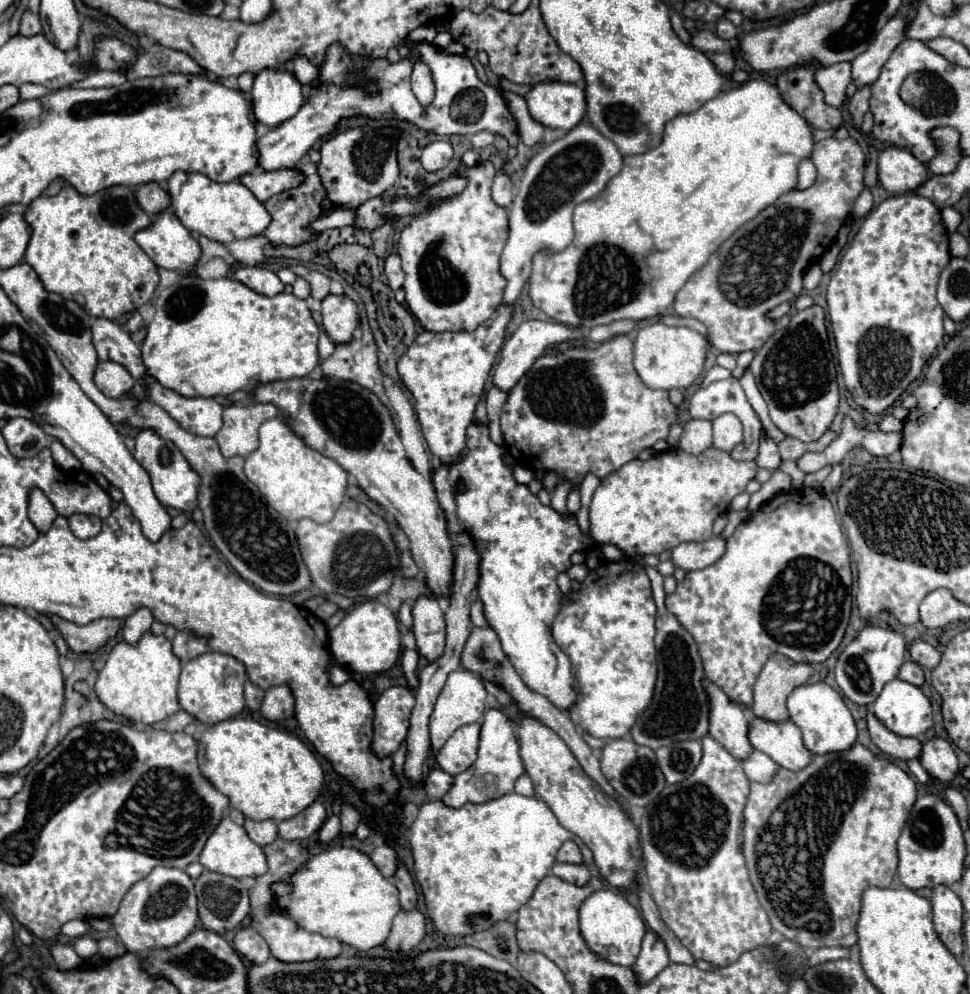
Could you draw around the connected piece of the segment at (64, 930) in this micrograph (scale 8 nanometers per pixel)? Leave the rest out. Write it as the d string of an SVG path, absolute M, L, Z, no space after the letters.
M69 920L61 926L61 934L71 936L71 938L79 938L79 936L85 936L89 932L91 932L91 926L83 920Z

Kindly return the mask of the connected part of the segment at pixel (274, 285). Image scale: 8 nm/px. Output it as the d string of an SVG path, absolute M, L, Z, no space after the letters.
M241 266L235 270L235 278L263 296L275 296L275 294L283 292L283 284L277 278L277 274L267 270L267 268Z

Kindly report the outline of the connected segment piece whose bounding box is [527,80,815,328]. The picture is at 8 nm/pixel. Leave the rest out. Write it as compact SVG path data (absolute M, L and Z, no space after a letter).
M749 80L745 84L741 84L739 88L733 88L729 92L723 92L723 96L717 96L709 102L705 102L699 110L691 112L691 114L683 114L673 118L671 122L667 122L665 126L665 134L663 140L657 148L645 152L645 154L637 154L637 156L627 156L623 158L623 170L607 184L605 192L601 192L599 198L589 200L585 204L579 204L575 208L575 240L569 244L569 248L565 252L559 254L537 254L533 260L533 272L529 276L529 296L531 302L541 308L547 316L551 316L553 320L567 324L567 326L601 326L601 324L609 324L613 320L651 320L651 318L659 318L663 316L673 300L675 294L683 288L683 284L705 266L705 262L709 260L709 256L741 226L745 226L749 220L753 220L761 210L765 210L767 206L773 206L775 200L781 194L787 194L791 190L797 188L797 168L799 162L803 158L811 158L813 152L813 128L807 124L805 118L801 118L781 96L779 88L775 84L769 84L767 80Z

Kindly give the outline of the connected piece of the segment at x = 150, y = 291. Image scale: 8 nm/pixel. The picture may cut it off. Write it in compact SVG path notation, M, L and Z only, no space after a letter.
M67 184L57 196L41 194L39 198L35 198L27 206L23 218L31 226L31 238L23 260L37 272L47 292L55 292L65 300L77 302L89 316L107 320L121 318L125 312L137 310L141 304L153 298L159 284L157 266L133 240L133 232L147 228L151 224L151 216L137 208L131 186L111 186L93 196L83 196Z

